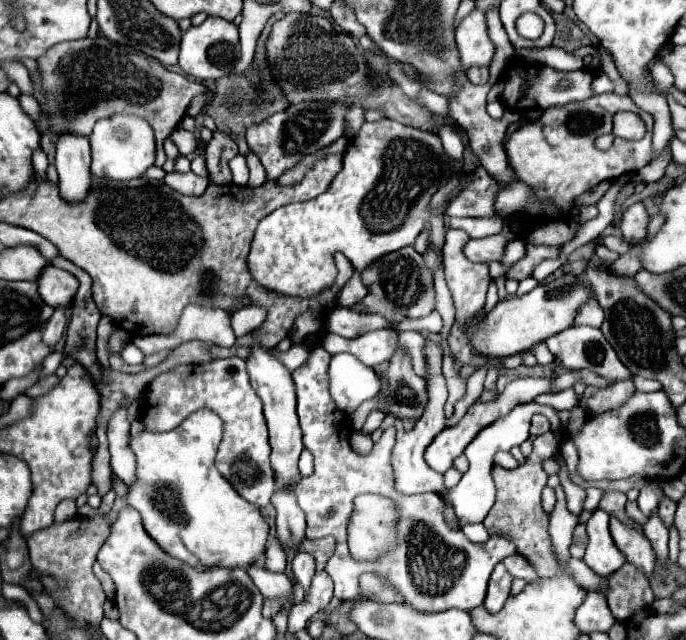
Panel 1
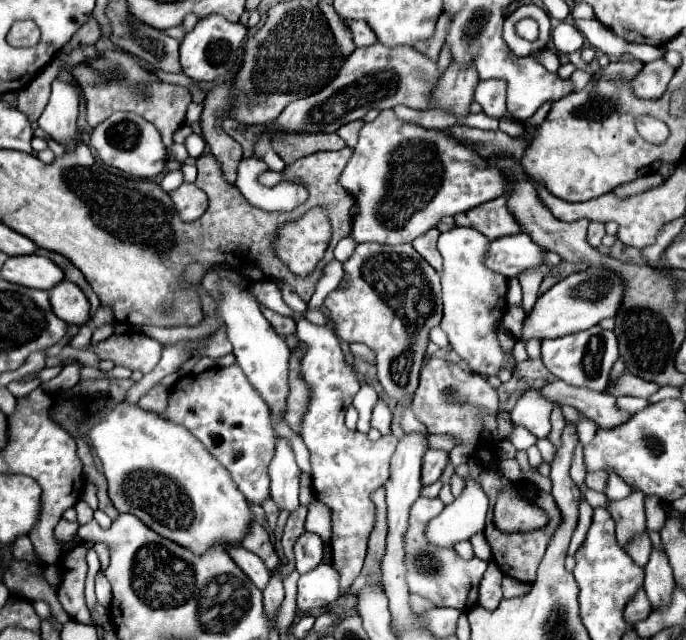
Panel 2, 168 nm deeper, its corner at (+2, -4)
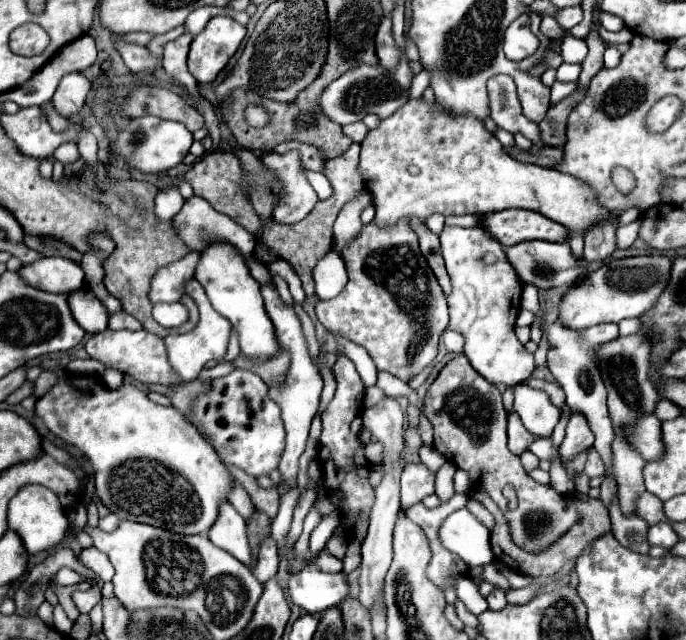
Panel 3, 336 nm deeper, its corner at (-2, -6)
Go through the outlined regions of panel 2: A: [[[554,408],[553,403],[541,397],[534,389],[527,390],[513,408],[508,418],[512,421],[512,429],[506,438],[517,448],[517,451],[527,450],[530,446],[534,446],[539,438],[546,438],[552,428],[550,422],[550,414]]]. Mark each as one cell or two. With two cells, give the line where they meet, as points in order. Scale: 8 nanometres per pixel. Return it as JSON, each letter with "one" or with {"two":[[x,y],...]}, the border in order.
{"A":{"two":[[512,423],[524,425],[538,438]]}}

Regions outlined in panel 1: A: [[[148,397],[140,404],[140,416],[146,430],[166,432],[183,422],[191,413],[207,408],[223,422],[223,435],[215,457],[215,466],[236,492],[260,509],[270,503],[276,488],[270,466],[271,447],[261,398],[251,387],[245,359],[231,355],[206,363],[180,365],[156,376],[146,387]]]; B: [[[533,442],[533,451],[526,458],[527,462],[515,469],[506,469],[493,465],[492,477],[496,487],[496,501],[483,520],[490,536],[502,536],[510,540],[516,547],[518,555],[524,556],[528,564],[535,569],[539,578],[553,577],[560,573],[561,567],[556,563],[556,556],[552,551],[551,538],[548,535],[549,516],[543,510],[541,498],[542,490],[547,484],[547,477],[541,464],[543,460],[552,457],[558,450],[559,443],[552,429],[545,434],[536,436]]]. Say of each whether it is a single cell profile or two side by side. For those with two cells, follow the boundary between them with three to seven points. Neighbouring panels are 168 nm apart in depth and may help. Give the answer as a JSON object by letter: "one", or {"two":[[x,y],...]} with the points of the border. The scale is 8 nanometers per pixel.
{"A":"one","B":"one"}

